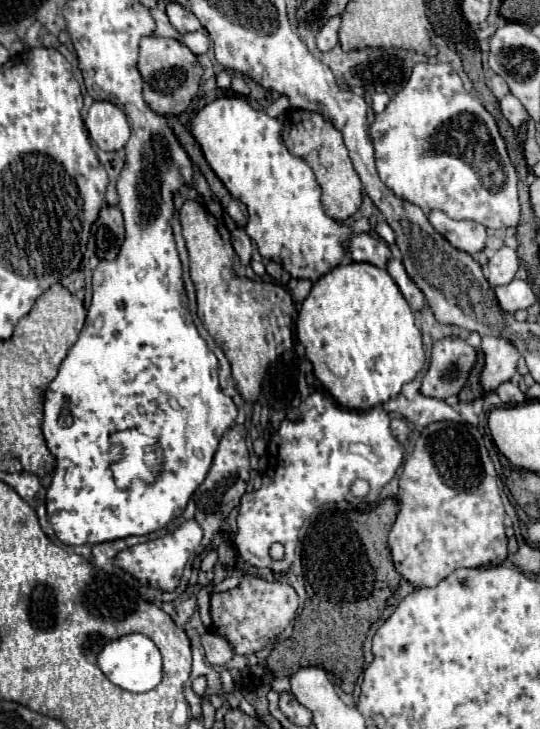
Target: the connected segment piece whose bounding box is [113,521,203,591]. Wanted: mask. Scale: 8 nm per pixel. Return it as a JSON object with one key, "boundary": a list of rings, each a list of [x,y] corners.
{"boundary":[[[187,521],[177,531],[167,533],[165,537],[145,541],[145,543],[137,543],[129,549],[119,551],[113,559],[113,563],[119,569],[123,569],[125,573],[129,573],[131,577],[135,577],[141,585],[149,585],[149,587],[159,589],[159,591],[175,591],[175,587],[181,581],[187,559],[189,559],[191,551],[201,543],[201,537],[203,537],[203,531],[201,531],[199,523],[197,521]]]}

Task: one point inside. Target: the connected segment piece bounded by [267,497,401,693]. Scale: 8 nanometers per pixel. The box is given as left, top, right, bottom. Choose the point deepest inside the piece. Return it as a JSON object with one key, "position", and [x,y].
{"position":[349,574]}

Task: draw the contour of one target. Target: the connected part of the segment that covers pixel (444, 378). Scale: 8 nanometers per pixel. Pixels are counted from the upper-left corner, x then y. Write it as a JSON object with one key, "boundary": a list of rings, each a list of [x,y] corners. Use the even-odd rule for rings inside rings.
{"boundary":[[[447,337],[447,339],[441,339],[433,345],[433,351],[431,351],[431,363],[429,363],[429,369],[421,381],[421,393],[425,397],[435,397],[435,399],[447,399],[449,395],[457,395],[461,391],[461,387],[465,385],[467,381],[467,375],[471,371],[475,363],[475,349],[471,345],[467,345],[465,339],[461,337]]]}

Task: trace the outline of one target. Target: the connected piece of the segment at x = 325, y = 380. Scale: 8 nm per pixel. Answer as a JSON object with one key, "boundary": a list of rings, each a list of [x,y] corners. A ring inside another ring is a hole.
{"boundary":[[[371,263],[337,265],[313,285],[297,317],[297,339],[305,345],[315,377],[329,389],[335,401],[347,409],[369,409],[401,393],[401,387],[423,369],[425,351],[415,317],[399,287],[385,269]]]}

